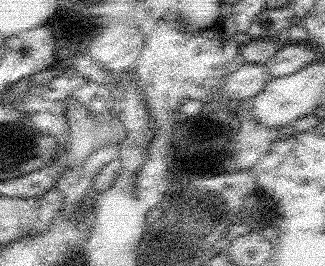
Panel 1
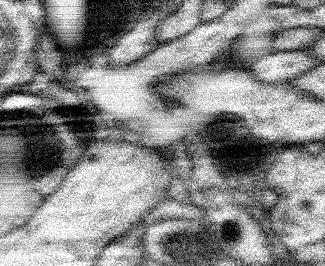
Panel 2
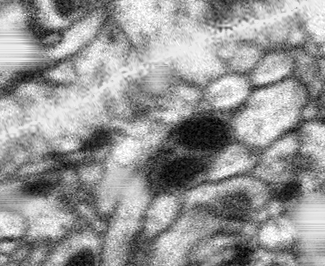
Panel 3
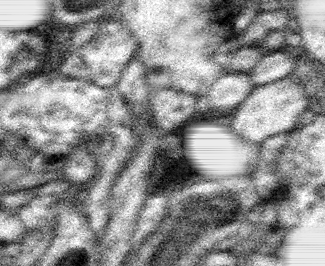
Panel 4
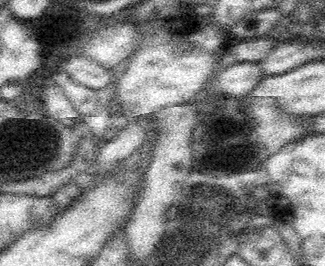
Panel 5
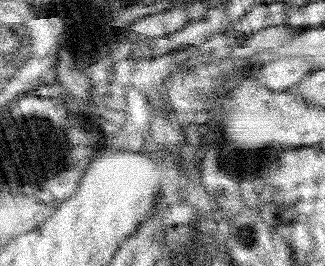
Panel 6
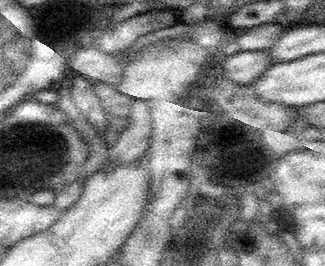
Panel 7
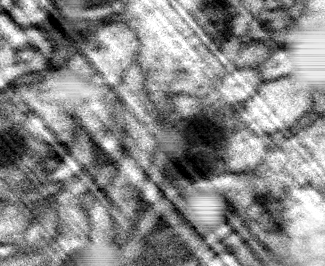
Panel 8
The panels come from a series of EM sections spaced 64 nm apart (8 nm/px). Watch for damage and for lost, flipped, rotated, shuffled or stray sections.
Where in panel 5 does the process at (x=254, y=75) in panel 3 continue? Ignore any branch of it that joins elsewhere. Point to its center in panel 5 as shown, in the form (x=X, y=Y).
(x=290, y=54)

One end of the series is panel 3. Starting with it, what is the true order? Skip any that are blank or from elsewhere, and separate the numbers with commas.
3, 4, 8, 1, 5, 7, 6, 2

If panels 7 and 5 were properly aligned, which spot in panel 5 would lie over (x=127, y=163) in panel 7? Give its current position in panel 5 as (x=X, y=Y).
(x=126, y=154)

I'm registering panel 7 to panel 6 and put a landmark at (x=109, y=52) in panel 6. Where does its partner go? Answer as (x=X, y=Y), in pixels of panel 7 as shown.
(x=79, y=42)

